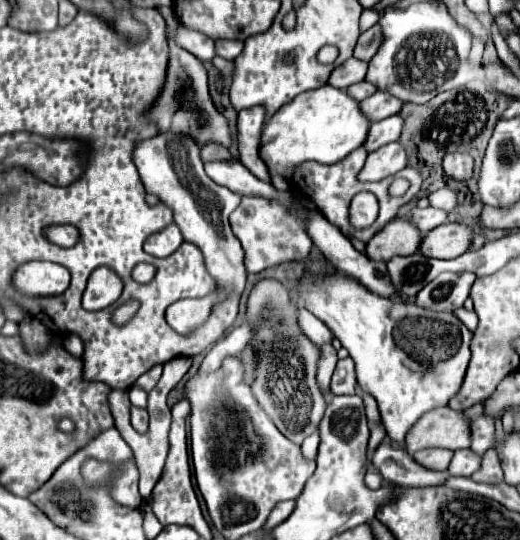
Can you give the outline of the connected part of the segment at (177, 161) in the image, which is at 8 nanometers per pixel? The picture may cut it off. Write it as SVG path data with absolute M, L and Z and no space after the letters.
M164 131L150 139L136 141L132 161L138 169L146 193L156 195L164 205L172 209L174 223L180 227L184 239L202 249L208 273L220 285L218 295L210 295L206 299L182 299L166 309L166 321L170 323L170 327L186 335L208 319L208 313L214 303L222 301L230 291L238 295L242 295L244 291L244 283L246 283L244 251L228 223L228 215L240 203L240 195L232 193L222 185L216 185L210 177L206 177L200 159L200 145L190 135L184 133Z

